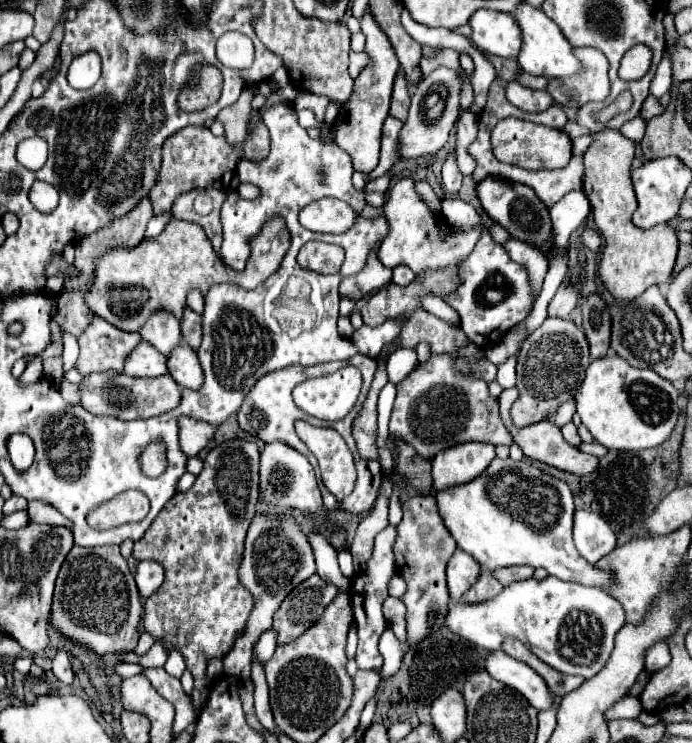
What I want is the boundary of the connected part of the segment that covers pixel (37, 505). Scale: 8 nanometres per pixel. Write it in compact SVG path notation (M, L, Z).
M28 502L28 514L30 514L30 522L70 526L70 522L62 514L58 514L54 506L46 506L46 502Z

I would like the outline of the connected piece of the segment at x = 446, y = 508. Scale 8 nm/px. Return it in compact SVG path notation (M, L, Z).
M494 458L478 478L464 486L436 492L436 504L438 514L458 548L480 562L484 570L526 564L532 568L546 568L548 574L560 580L584 586L602 588L610 582L606 572L592 566L616 546L616 536L608 522L588 510L576 510L574 514L574 496L570 486L564 480L544 474L526 460L514 462L512 458Z

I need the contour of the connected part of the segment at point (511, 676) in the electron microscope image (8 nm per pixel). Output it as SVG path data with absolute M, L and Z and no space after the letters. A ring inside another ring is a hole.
M492 650L486 654L484 670L498 682L518 690L536 710L544 710L552 704L552 694L542 680L528 664L508 656L502 650Z

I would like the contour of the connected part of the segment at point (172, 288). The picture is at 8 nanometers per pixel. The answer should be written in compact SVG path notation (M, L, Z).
M172 218L152 240L144 238L138 246L132 248L116 246L106 250L106 254L98 258L94 280L88 290L82 292L82 296L90 310L94 310L100 318L108 320L120 330L136 332L158 308L168 310L180 318L186 306L188 290L200 288L202 294L206 294L208 288L218 282L238 282L246 290L252 288L242 282L242 272L228 270L220 264L220 258L206 238L202 226Z

